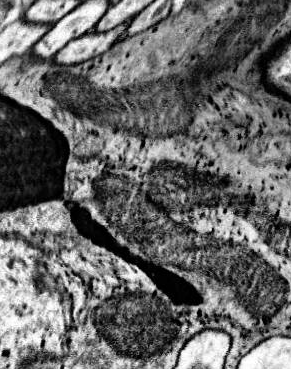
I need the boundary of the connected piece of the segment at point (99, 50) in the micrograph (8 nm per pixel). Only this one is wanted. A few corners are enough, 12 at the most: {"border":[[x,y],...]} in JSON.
{"border":[[131,20],[109,32],[91,30],[55,54],[59,64],[79,64],[107,52]]}

